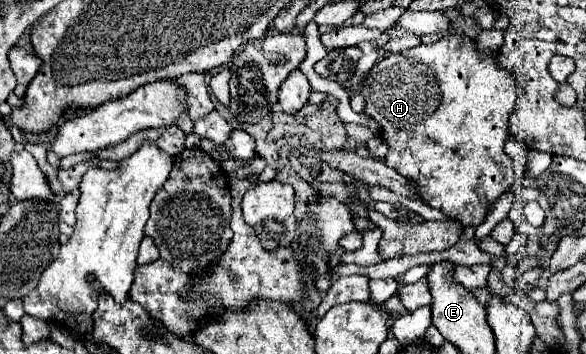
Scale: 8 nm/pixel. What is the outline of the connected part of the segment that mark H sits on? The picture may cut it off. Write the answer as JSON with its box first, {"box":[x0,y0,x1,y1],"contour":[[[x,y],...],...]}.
{"box":[361,31,521,227],"contour":[[[451,31],[435,43],[421,43],[413,51],[391,53],[379,59],[361,85],[365,113],[383,127],[383,141],[389,151],[385,163],[401,175],[415,179],[417,193],[447,217],[477,227],[485,219],[485,209],[515,183],[513,159],[505,151],[509,139],[509,119],[517,107],[521,85],[497,61],[499,53],[481,53],[477,41],[463,31]]]}

